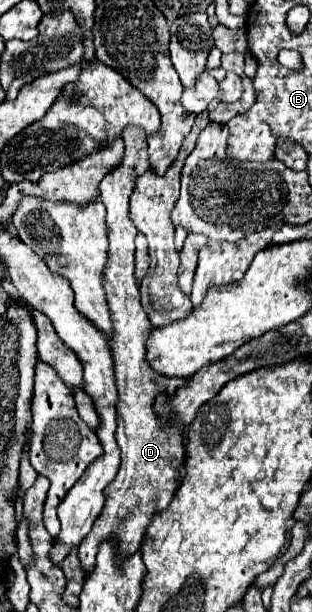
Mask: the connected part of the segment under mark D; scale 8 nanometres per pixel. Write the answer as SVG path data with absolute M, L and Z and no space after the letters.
M128 127L122 133L126 143L126 155L122 165L108 173L100 183L100 199L106 205L106 223L108 223L108 237L110 237L110 261L104 271L104 289L112 313L114 323L114 343L112 343L112 359L114 359L114 373L116 373L116 387L120 393L118 399L118 447L122 449L122 465L116 479L106 487L106 505L92 525L92 531L82 539L78 547L78 559L88 573L92 569L96 557L96 543L100 539L108 539L108 535L120 535L120 545L124 555L132 555L132 551L140 549L146 527L152 523L154 515L168 507L178 487L176 483L176 467L180 459L184 459L184 445L182 445L182 427L170 427L166 421L160 427L158 417L152 411L154 397L160 391L172 395L182 379L164 377L156 373L146 361L146 339L150 335L150 321L140 303L140 291L134 277L134 237L138 229L130 221L128 199L132 195L132 187L136 187L136 179L148 171L148 157L146 157L146 135L144 131L136 131L136 127Z

